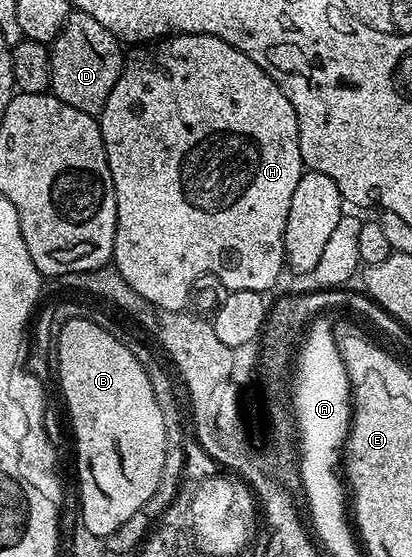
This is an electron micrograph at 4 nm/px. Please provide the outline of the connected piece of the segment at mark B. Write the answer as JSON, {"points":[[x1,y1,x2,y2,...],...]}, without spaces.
{"points":[[67,322,57,334,55,348,56,345,57,376,73,419,73,436,77,439,77,476,81,479,79,520,91,534,106,536,119,530,119,526,155,494,155,486,159,486,165,457,163,414,143,368,133,364,133,356,129,356,121,344,113,344,101,328]]}

